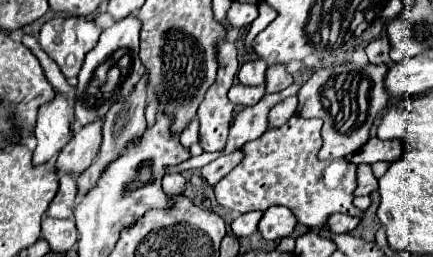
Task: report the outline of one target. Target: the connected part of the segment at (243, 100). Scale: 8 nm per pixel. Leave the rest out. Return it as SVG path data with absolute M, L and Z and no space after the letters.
M236 83L236 85L228 91L228 99L230 99L230 103L234 103L234 105L244 105L244 107L248 107L248 105L256 105L256 103L264 97L264 93L266 93L266 87L264 87L264 85L244 87L244 85Z

